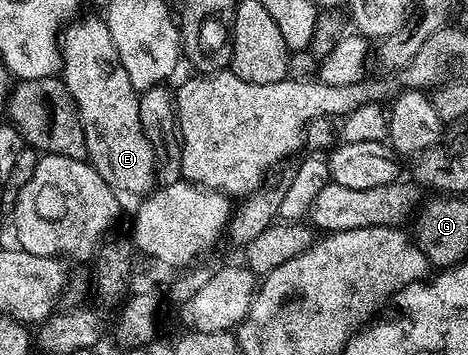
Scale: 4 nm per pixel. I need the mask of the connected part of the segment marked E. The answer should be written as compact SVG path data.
M72 20L61 33L61 76L69 95L73 95L77 103L81 127L85 131L87 161L116 193L146 195L157 185L156 163L154 149L142 131L138 115L140 94L133 83L129 83L129 71L121 67L106 20L79 20Z

